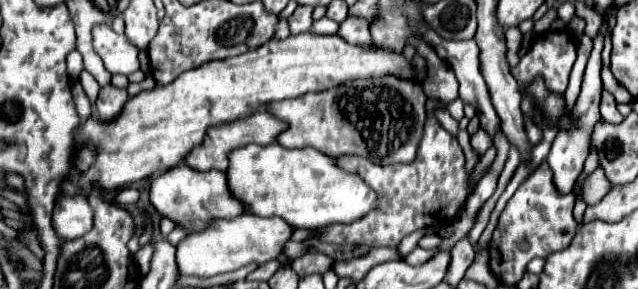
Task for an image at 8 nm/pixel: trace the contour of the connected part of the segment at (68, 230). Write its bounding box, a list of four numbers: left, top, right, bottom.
[52,196,92,240]

